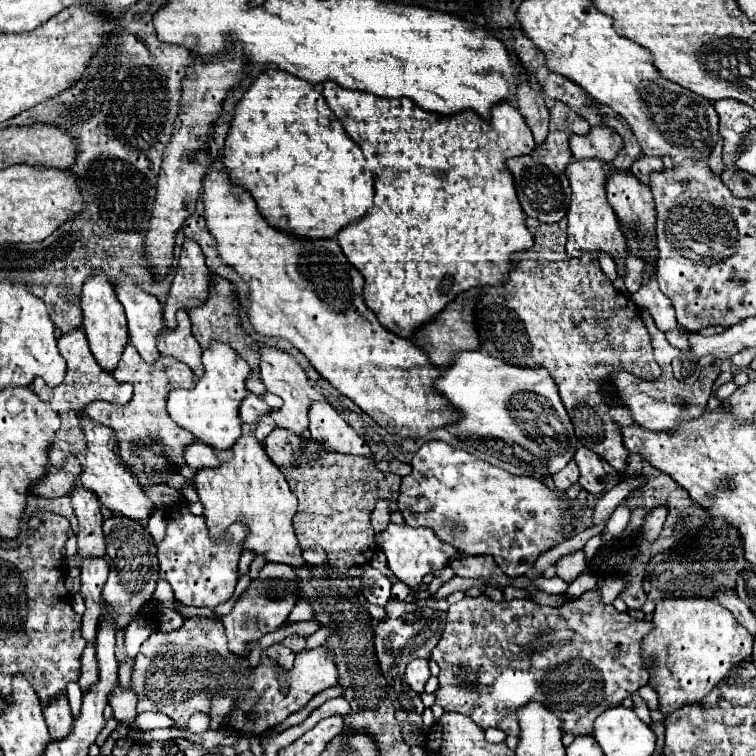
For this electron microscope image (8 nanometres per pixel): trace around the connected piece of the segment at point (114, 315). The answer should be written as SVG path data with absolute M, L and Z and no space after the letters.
M103 273L93 275L83 285L81 309L83 309L83 317L85 317L83 329L85 329L85 335L89 339L91 353L95 355L101 369L111 373L117 367L117 363L121 359L121 353L129 343L129 335L127 335L127 319L123 315L123 305L117 301L115 289L109 285L109 281L107 281L107 277Z

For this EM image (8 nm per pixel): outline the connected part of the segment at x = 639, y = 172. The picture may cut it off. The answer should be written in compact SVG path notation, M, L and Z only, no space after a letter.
M643 155L639 161L633 163L633 175L639 177L639 181L645 183L645 185L649 185L651 173L661 173L661 171L665 171L665 165L663 165L663 161L659 157Z

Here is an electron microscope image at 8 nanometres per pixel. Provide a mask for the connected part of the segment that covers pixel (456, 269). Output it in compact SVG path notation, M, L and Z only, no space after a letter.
M325 81L323 83L323 97L325 97L327 105L331 107L331 111L335 113L335 117L343 123L347 135L361 147L361 151L363 151L363 155L365 155L365 159L369 163L369 169L373 173L373 207L371 207L371 213L367 213L357 223L351 223L349 227L341 229L339 235L337 235L337 243L339 243L343 255L349 259L349 263L365 277L363 301L377 315L379 323L385 329L389 329L391 333L409 339L409 337L415 335L417 329L421 329L425 323L433 321L439 315L439 311L443 311L459 293L469 291L471 287L479 287L479 285L491 285L491 287L503 285L505 279L509 277L511 269L515 267L515 261L511 261L513 259L511 253L527 251L533 245L533 235L525 227L525 213L523 213L523 209L519 205L519 199L517 199L517 193L515 193L513 175L511 175L511 171L505 165L505 161L511 155L515 155L515 157L517 155L527 155L527 153L531 153L535 149L531 129L527 127L527 123L519 115L519 109L513 103L505 103L503 101L503 103L493 107L491 121L481 119L473 111L461 111L457 115L443 117L439 113L429 113L429 111L419 109L407 97L401 97L401 99L381 99L381 97L375 97L371 93L343 89L343 87L339 87L333 81Z

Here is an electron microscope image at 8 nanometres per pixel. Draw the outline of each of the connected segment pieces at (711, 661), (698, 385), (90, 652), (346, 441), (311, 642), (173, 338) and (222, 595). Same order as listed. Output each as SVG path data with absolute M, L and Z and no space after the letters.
M661 599L653 613L653 631L643 643L651 681L659 695L659 711L669 715L685 703L701 701L753 653L753 639L715 599Z
M643 309L641 315L643 315L643 323L645 323L645 327L647 327L647 331L651 335L654 359L659 364L659 367L661 367L661 375L659 379L655 379L654 381L643 381L643 379L635 377L635 375L631 375L627 371L621 371L621 373L611 375L611 383L615 385L617 395L623 401L623 405L631 411L633 419L641 427L645 427L649 431L657 431L657 433L661 433L661 431L675 433L683 421L691 421L691 419L697 419L697 417L703 415L703 411L707 407L707 401L711 397L715 379L721 373L721 369L715 363L703 367L701 373L699 373L699 379L695 383L685 383L685 381L675 379L672 371L672 361L681 351L675 349L673 345L669 345L669 341L665 339L665 333L661 333L655 327L653 317L651 317L651 313L647 309Z
M87 645L83 659L81 659L81 677L79 677L79 687L85 693L91 685L99 681L99 665L95 659L95 647Z
M313 403L309 411L309 433L325 451L337 451L343 455L371 457L369 445L355 433L351 425L329 403Z
M319 629L319 631L315 631L309 639L307 639L307 647L305 649L317 649L317 647L321 647L325 641L327 641L327 637L329 637L329 629Z
M179 311L177 315L177 329L165 329L163 335L159 337L159 351L165 357L173 357L185 365L191 367L195 377L203 375L203 363L201 363L201 353L203 349L199 347L197 339L191 333L191 321L185 311Z
M179 503L173 507L167 535L157 545L159 557L159 577L167 579L173 587L175 599L189 607L205 607L215 609L219 603L225 603L237 585L237 563L241 557L241 543L245 539L245 527L241 523L231 525L229 541L217 543L209 537L205 519L201 515L191 515L187 503Z

